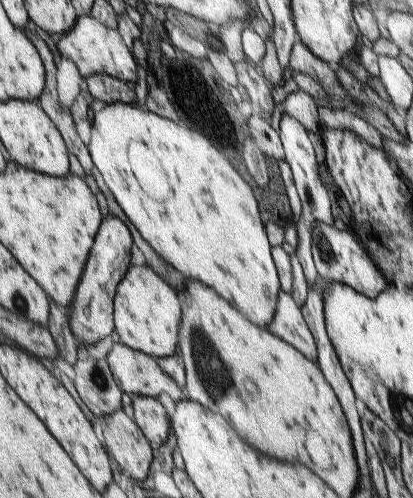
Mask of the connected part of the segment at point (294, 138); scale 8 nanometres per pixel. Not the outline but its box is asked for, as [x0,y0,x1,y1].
[276,113,334,287]

